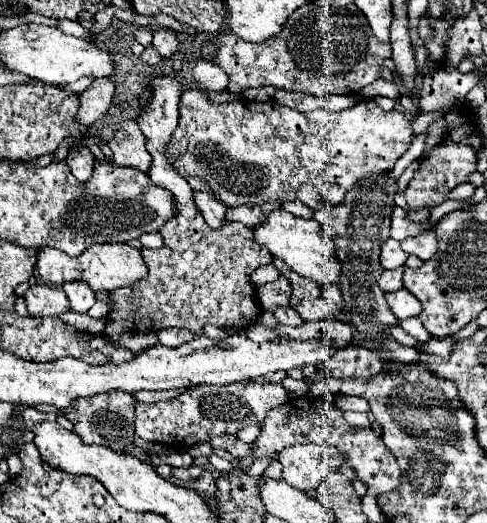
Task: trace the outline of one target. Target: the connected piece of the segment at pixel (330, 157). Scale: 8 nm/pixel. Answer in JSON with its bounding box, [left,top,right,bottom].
[165,90,411,210]

